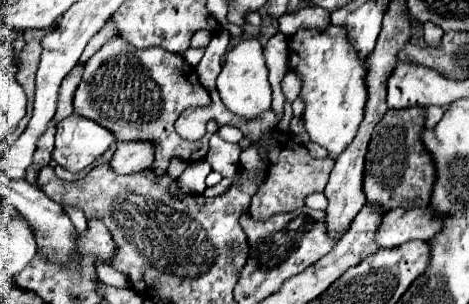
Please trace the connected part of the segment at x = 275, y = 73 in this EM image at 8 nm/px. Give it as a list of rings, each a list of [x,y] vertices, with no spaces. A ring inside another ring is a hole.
[[[276,32],[264,46],[266,66],[270,70],[270,84],[272,84],[272,108],[276,112],[282,112],[284,106],[284,94],[282,94],[282,78],[286,74],[286,36],[282,32]]]

